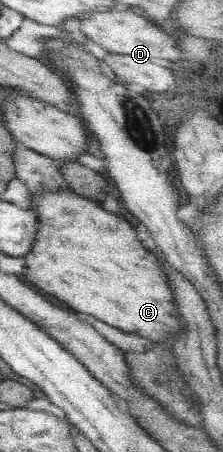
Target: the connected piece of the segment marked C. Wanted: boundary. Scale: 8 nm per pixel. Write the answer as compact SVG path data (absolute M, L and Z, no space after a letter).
M76 161L58 163L60 175L67 183L65 191L40 191L31 194L30 209L36 215L36 232L31 251L22 255L25 264L24 276L33 287L53 295L75 313L90 315L111 327L125 333L151 339L153 343L169 339L179 331L175 309L171 303L171 291L161 270L160 259L153 251L143 248L135 238L134 227L125 216L105 211L98 203L98 197L108 185L101 173L79 165Z

